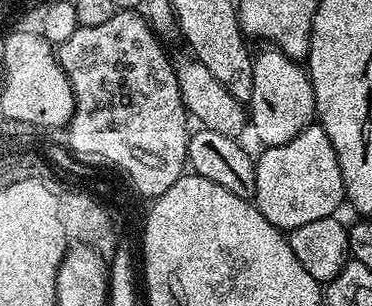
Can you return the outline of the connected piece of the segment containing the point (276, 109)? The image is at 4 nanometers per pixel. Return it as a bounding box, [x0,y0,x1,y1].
[246,48,316,147]

